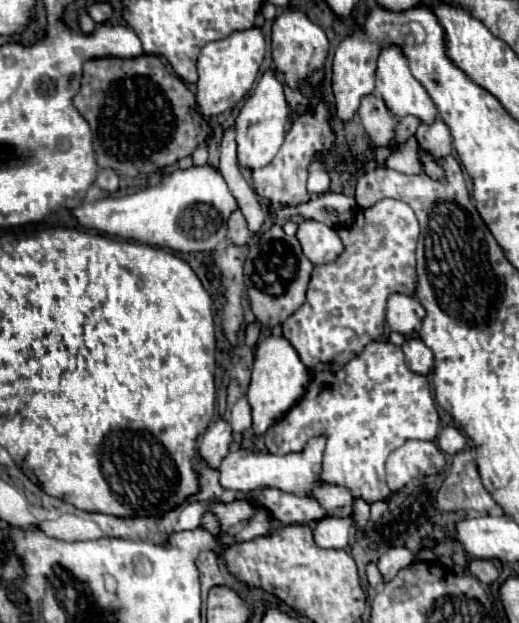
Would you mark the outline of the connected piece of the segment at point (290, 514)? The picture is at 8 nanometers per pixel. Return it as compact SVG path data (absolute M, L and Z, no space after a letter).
M263 489L259 503L269 511L269 515L281 523L313 523L325 517L323 507L311 497L295 497L279 489Z

